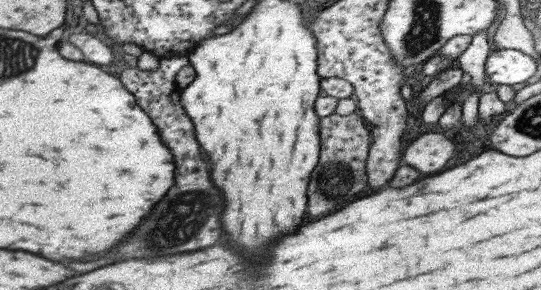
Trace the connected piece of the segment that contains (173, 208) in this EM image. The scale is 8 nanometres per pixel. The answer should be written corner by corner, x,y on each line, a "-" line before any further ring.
187,53
169,55
159,60
159,67
153,70
141,70
138,67
125,69
120,77
137,98
139,106
155,118
155,124
159,126
159,134
163,134
163,142
171,148
177,164
177,182
169,190
167,198
163,198
153,214
141,222
141,226
123,240
117,248
113,248
109,254
95,254
95,258
89,260
131,260
131,258
149,258
149,256
169,256
179,252
195,252
201,248
215,246
215,242
223,236
221,230
221,212
223,212
223,196
211,182
211,170
208,156
203,154
199,146
198,136
194,129
194,122
186,113
182,103
182,90
175,82
175,76
181,68
189,66
190,58

